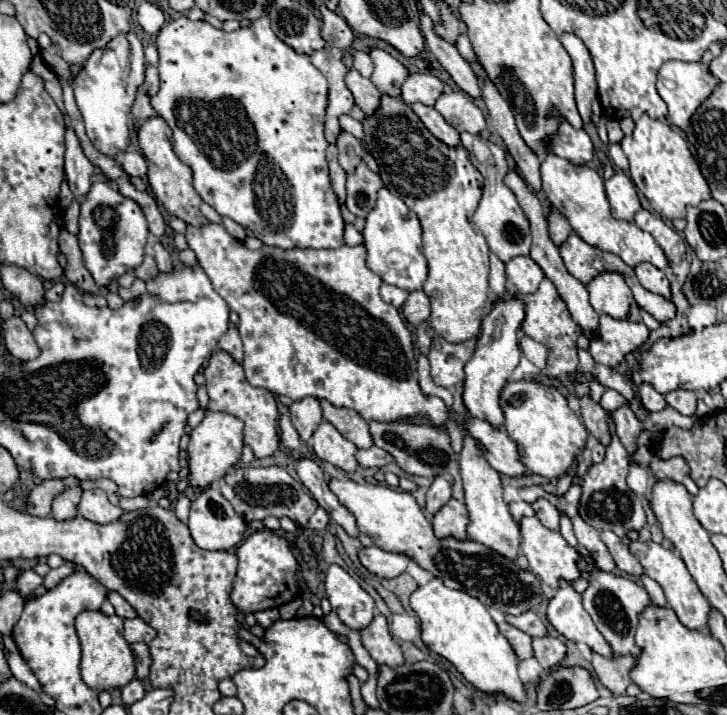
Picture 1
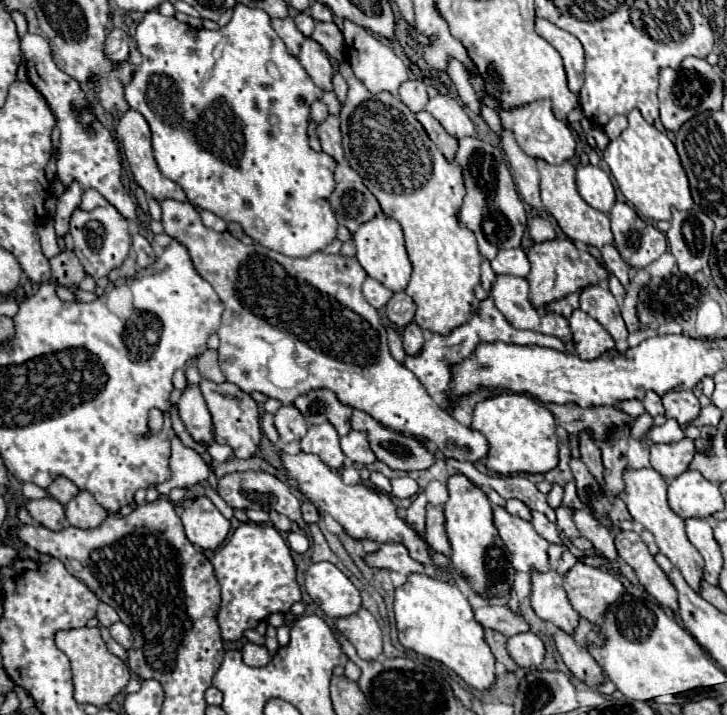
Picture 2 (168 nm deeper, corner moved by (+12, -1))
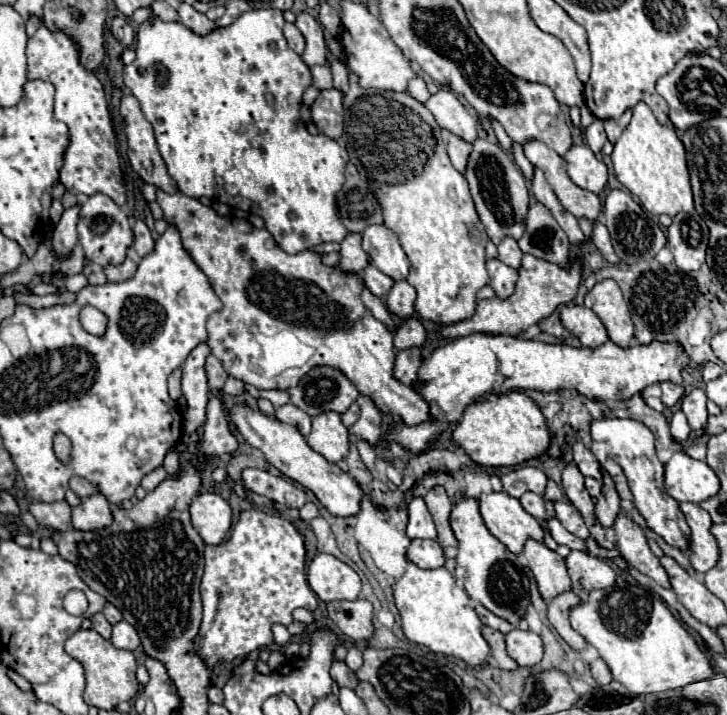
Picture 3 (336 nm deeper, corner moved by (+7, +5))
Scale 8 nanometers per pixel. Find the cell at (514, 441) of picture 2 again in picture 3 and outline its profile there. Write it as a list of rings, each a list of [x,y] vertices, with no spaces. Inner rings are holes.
[[[507,392],[469,404],[463,420],[453,432],[453,440],[467,450],[473,462],[481,466],[517,466],[539,458],[551,446],[551,432],[541,408],[523,392]]]

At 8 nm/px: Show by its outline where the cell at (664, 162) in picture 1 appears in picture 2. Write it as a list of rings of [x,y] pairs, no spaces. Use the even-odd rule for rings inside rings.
[[[632,110],[628,114],[628,128],[602,150],[602,156],[610,166],[620,192],[628,202],[632,202],[640,216],[646,216],[648,220],[670,220],[672,208],[692,208],[694,202],[690,196],[688,178],[672,140],[656,126],[648,124],[640,110]]]

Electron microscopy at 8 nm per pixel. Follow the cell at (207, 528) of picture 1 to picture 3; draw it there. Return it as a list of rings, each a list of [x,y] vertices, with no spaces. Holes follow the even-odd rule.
[[[197,494],[191,502],[191,524],[199,532],[205,544],[219,544],[233,520],[233,512],[227,500],[223,500],[219,494]]]

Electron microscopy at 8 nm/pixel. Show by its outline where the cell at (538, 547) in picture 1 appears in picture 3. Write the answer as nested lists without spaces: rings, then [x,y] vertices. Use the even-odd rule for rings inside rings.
[[[491,492],[479,496],[481,516],[493,536],[497,536],[513,554],[521,554],[529,538],[543,542],[545,530],[539,520],[523,510],[517,498],[505,492]]]

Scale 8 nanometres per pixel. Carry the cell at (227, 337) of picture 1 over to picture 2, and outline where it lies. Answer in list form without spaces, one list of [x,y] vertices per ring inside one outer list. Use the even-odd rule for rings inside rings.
[[[204,350],[202,356],[198,358],[198,368],[200,368],[202,378],[206,378],[206,380],[212,380],[216,384],[220,384],[220,382],[226,380],[224,374],[222,374],[222,370],[220,370],[220,366],[218,366],[216,350]]]

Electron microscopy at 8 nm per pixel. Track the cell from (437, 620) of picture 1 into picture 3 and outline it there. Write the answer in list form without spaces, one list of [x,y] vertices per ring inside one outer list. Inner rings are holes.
[[[409,562],[407,572],[397,580],[393,590],[403,634],[411,642],[427,646],[437,654],[455,656],[457,660],[463,660],[475,670],[487,666],[491,650],[481,634],[481,620],[477,618],[467,592],[457,586],[455,578],[447,570],[423,570]]]

